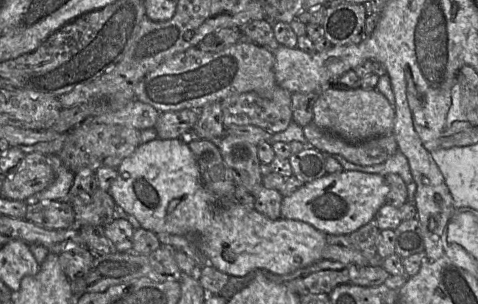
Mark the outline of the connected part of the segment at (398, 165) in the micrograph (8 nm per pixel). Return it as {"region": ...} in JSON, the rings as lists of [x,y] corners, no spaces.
{"region":[[[399,150],[390,158],[388,158],[385,162],[369,166],[354,164],[338,154],[324,154],[325,158],[328,155],[332,155],[342,165],[344,170],[375,173],[382,176],[386,176],[391,173],[399,175],[404,180],[407,186],[408,202],[413,203],[417,186],[413,180],[407,158]]]}

